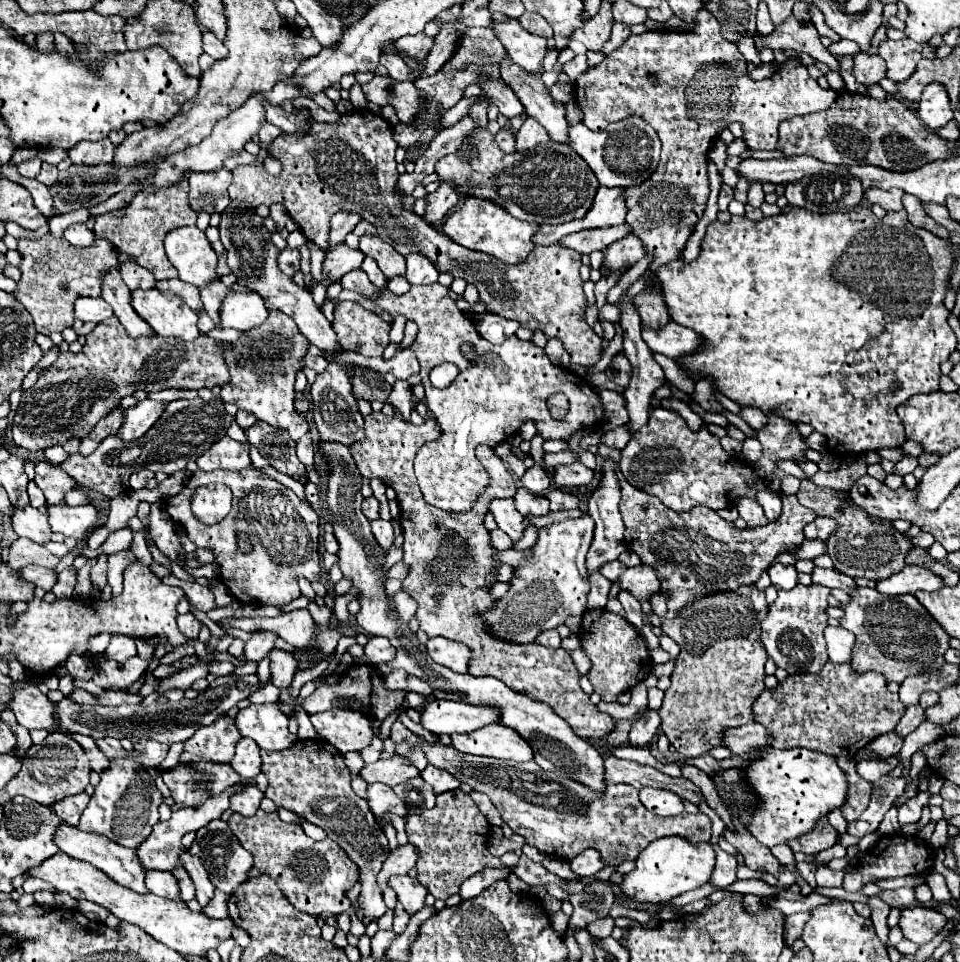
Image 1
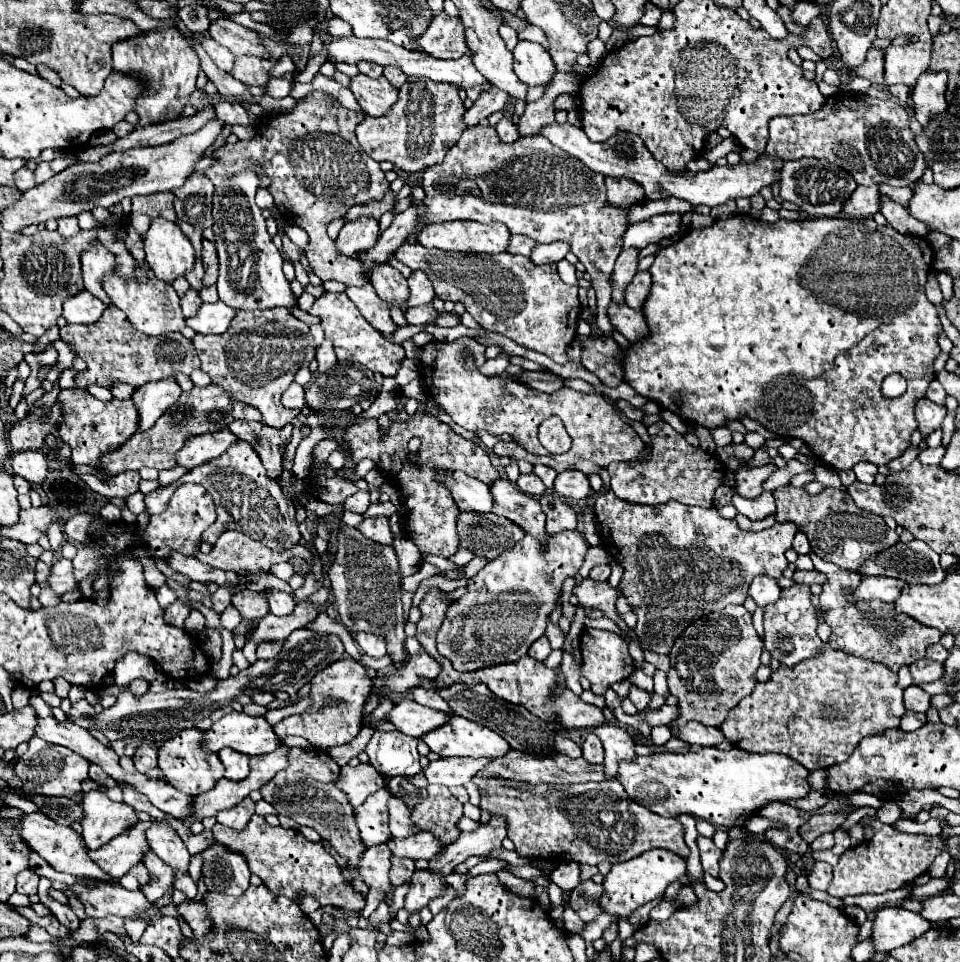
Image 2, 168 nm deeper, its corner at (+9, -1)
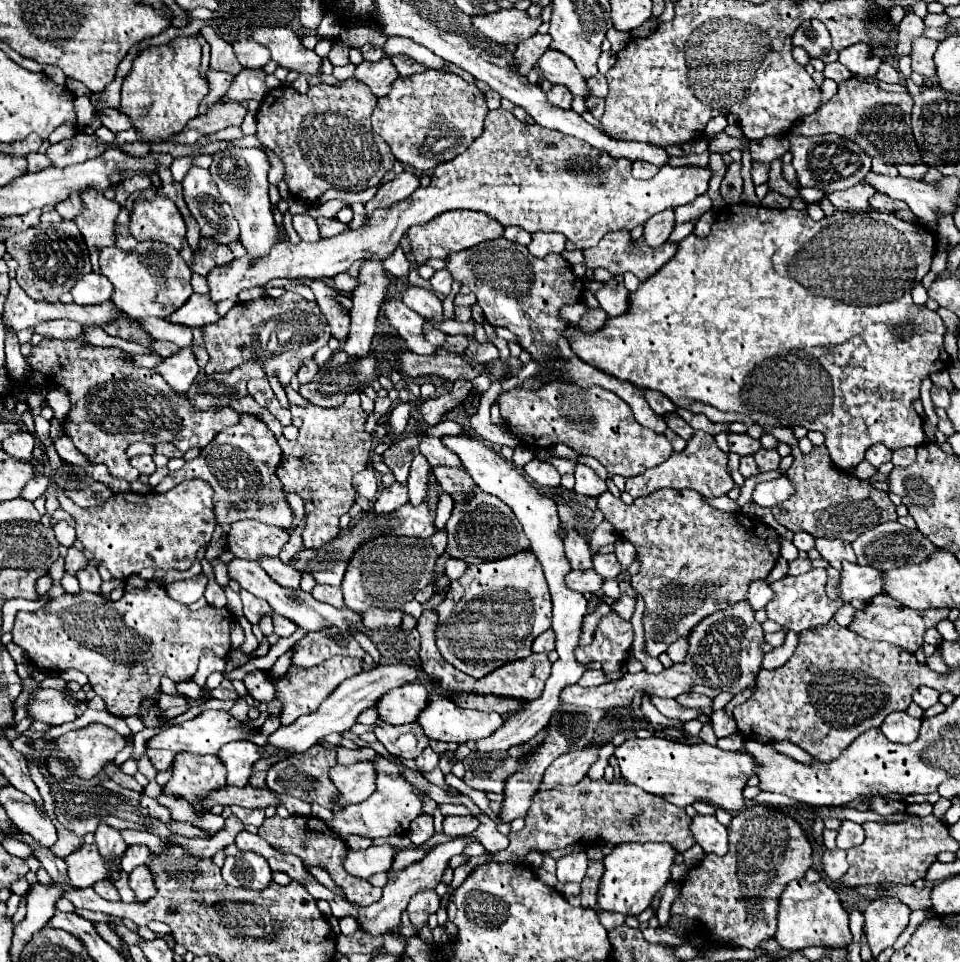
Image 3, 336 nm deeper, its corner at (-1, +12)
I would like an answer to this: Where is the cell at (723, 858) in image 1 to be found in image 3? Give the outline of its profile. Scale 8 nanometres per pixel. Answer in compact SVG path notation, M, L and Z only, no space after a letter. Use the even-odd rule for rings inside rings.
M698 815L692 819L692 835L696 837L696 843L706 851L714 855L724 855L728 851L728 829L718 823L716 817Z

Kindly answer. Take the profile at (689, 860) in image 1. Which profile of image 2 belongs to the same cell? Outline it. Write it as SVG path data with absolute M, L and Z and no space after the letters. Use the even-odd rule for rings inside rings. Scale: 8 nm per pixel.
M648 850L646 854L640 854L638 858L630 862L618 862L612 864L610 872L604 876L602 882L602 896L600 896L600 908L606 914L628 918L638 906L658 898L664 894L666 886L674 880L678 880L686 872L686 860L678 858L678 854L668 854L668 850Z

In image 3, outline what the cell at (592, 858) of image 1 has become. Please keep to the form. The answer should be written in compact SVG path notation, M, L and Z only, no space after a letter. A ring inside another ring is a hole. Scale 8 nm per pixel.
M582 851L562 857L558 861L558 871L556 871L558 881L562 881L562 883L566 883L566 881L582 881L584 875L586 875L588 863L590 863L590 859Z

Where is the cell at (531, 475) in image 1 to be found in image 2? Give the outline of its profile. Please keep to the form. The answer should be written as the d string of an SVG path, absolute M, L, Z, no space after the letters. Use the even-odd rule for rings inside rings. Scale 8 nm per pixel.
M520 474L520 478L516 480L516 486L530 496L542 496L546 492L546 486L542 484L542 480L536 474Z

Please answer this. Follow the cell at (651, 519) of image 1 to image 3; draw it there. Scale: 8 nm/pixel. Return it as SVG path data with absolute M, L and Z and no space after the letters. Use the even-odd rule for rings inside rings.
M660 489L634 499L632 505L626 505L620 497L606 491L598 497L598 507L606 521L614 525L616 533L636 547L640 569L632 575L632 589L642 595L646 603L644 631L646 653L650 657L658 657L670 643L688 637L694 625L698 625L706 615L746 599L748 585L754 579L764 579L780 559L780 535L774 527L764 525L760 519L746 517L744 513L724 513L692 489Z

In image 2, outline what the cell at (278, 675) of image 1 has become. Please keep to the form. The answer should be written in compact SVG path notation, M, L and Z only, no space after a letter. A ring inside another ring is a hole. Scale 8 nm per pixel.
M260 642L258 644L258 658L278 656L278 650L282 650L282 642Z

